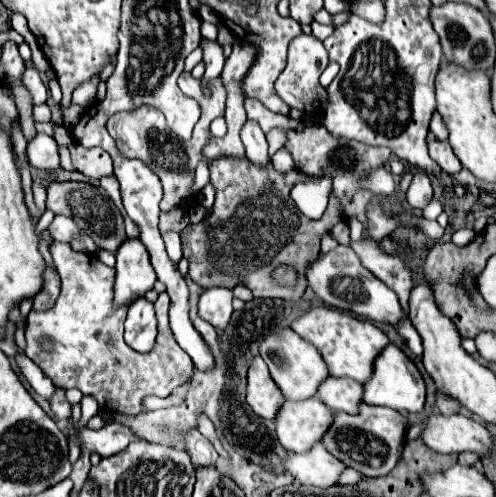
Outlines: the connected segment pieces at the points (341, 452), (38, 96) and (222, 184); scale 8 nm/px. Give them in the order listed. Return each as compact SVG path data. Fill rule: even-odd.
M362 404L360 412L354 416L338 412L322 444L330 454L338 456L338 460L342 460L346 466L376 478L376 476L386 476L398 464L406 440L404 438L406 430L408 430L408 420L400 412L394 412L392 408L374 408L370 404Z
M26 68L22 80L24 80L26 88L30 90L30 94L34 96L34 104L42 104L42 102L46 102L46 98L48 98L48 88L44 86L44 82L42 82L38 70L34 70L34 68Z
M226 156L226 158L210 160L210 174L212 174L210 182L216 190L216 200L214 200L210 218L202 220L198 226L186 226L180 232L184 258L190 260L192 280L196 280L196 284L200 284L202 288L218 286L218 288L230 288L232 290L234 286L244 284L252 290L254 298L282 298L282 300L298 302L308 288L306 268L308 268L308 264L312 264L320 256L322 234L330 232L330 228L342 220L342 204L338 204L340 200L330 192L328 210L324 212L324 216L320 220L308 220L296 208L294 200L290 198L290 190L294 188L294 184L310 178L304 172L290 170L290 172L282 174L282 172L274 170L272 164L268 164L266 168L258 168L258 166L250 164L248 158ZM278 264L290 264L298 270L298 284L294 288L276 286L272 282L272 272Z

